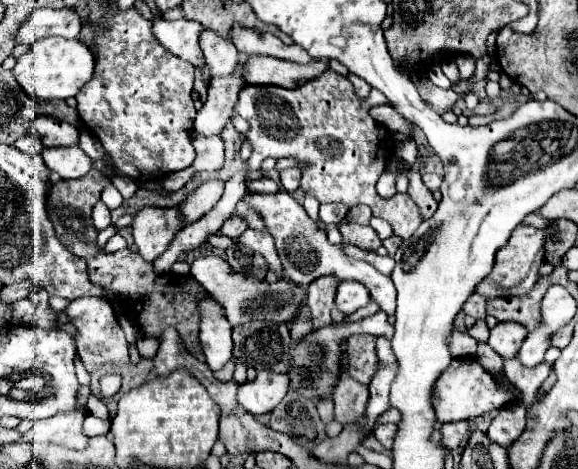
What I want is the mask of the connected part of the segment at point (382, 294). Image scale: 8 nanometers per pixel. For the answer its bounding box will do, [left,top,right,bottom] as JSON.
[248,189,396,325]

